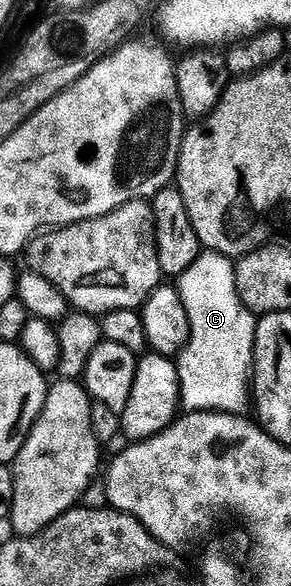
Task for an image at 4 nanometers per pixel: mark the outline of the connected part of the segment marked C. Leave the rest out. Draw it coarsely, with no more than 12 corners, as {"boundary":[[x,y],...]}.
{"boundary":[[210,251],[177,278],[191,334],[177,358],[192,413],[246,414],[256,314],[236,262]]}

